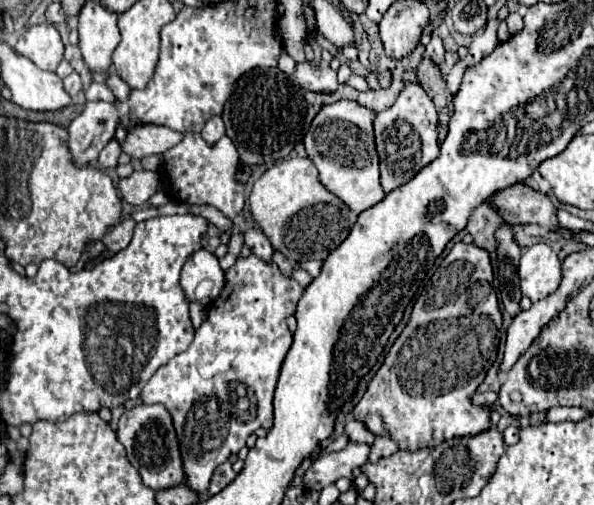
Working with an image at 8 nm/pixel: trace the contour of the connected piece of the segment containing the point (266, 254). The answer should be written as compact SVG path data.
M253 227L253 229L247 229L245 231L245 243L251 247L251 251L261 257L263 261L269 261L271 255L273 255L273 247L269 243L269 239L265 237L265 233L259 229L259 227Z

